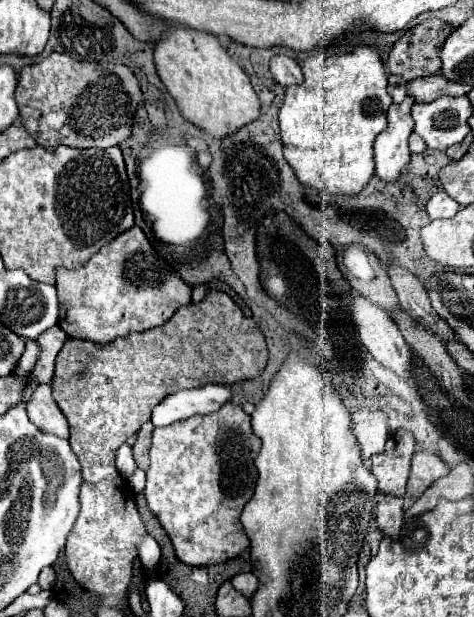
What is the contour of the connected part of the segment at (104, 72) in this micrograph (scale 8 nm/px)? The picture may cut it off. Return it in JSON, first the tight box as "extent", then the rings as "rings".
{"extent":[16,52,142,150],"rings":[[[56,52],[38,64],[24,66],[16,86],[20,124],[24,124],[38,146],[50,150],[60,144],[106,150],[124,142],[132,134],[134,114],[142,102],[140,82],[128,66],[76,62],[68,54]]]}

